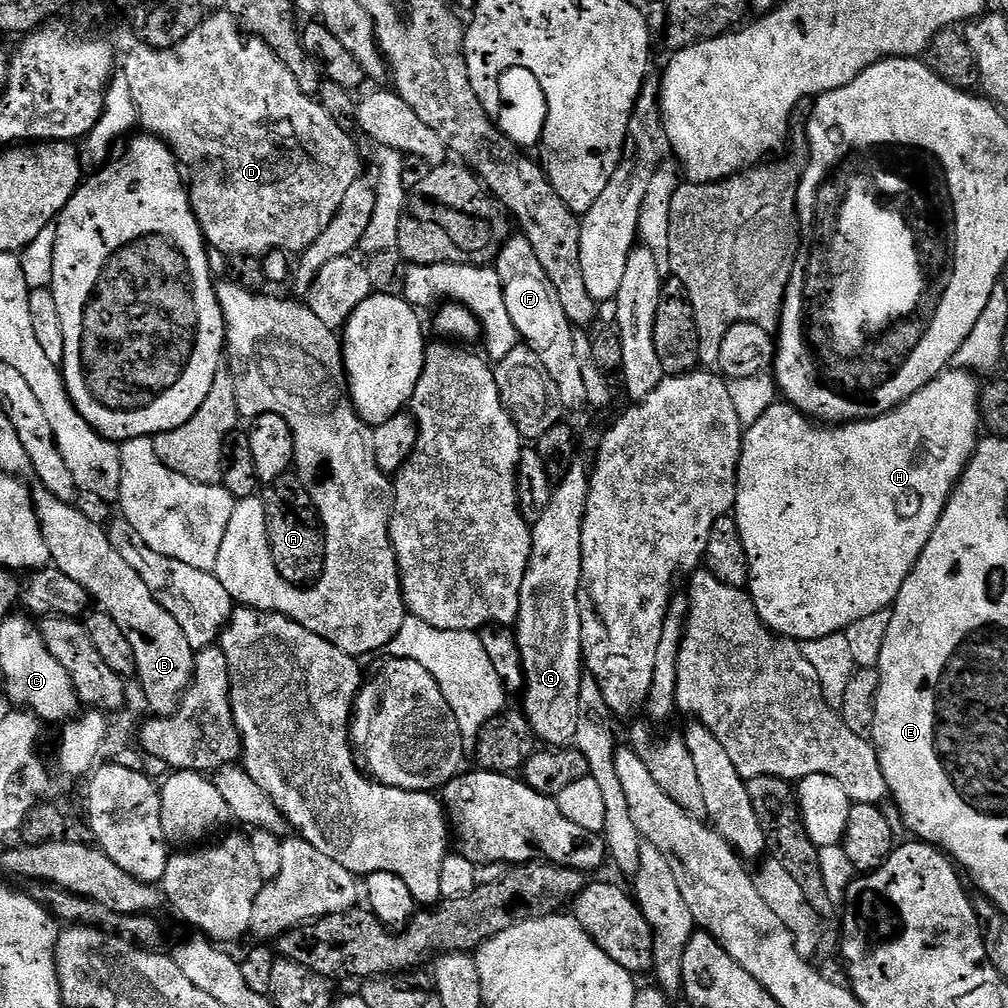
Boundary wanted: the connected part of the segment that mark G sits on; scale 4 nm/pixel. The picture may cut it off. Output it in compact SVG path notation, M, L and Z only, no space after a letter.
M577 458L573 460L570 470L566 474L566 478L562 478L553 487L552 497L550 498L550 506L546 506L546 510L542 514L542 518L538 518L536 524L531 525L532 529L532 553L530 554L530 562L526 570L526 578L522 582L522 594L518 602L518 618L514 625L516 634L516 645L520 648L522 654L522 662L524 663L524 690L522 693L522 711L524 717L530 722L530 726L534 730L537 741L543 742L548 746L568 746L573 743L575 738L575 730L578 721L578 696L579 686L582 684L582 678L585 675L586 665L584 663L584 651L582 650L582 614L580 613L580 593L582 591L582 522L586 514L586 502L590 494L590 475L589 465L582 462L583 459Z

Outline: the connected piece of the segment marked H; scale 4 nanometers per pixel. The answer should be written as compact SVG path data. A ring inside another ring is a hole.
M945 370L939 376L935 376L922 390L915 392L906 402L899 404L893 412L874 416L871 420L845 422L835 426L825 426L805 416L792 404L775 402L762 414L758 422L746 428L738 462L734 515L748 559L746 591L752 597L764 625L771 632L797 642L826 638L835 632L843 632L854 622L858 622L858 618L878 614L878 610L883 608L891 609L902 590L902 582L906 582L910 570L914 570L922 550L926 550L926 542L930 542L930 534L934 534L934 526L938 526L946 502L956 489L956 483L960 480L965 466L976 453L977 443L982 436L980 418L982 384L975 379L979 380L968 370Z

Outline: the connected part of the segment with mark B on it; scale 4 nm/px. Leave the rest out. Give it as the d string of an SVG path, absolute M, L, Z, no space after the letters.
M43 486L32 488L32 501L36 503L38 522L46 538L51 563L62 570L62 574L74 578L95 603L96 600L100 603L97 604L99 611L110 614L120 629L128 633L136 662L135 675L140 676L144 700L155 715L168 716L192 682L197 649L186 642L182 626L178 626L171 614L162 610L154 594L150 594L150 586L138 578L138 570L129 566L122 554L110 546L110 538L103 527L99 528L86 513L79 512L75 503L58 499Z

